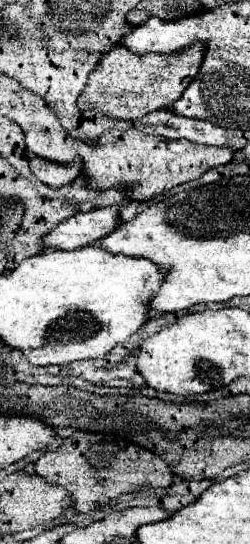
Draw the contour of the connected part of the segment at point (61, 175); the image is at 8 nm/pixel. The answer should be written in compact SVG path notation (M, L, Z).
M32 158L30 170L46 186L62 188L66 184L72 184L80 176L80 160L72 164L58 164L58 162L46 162L44 158Z

